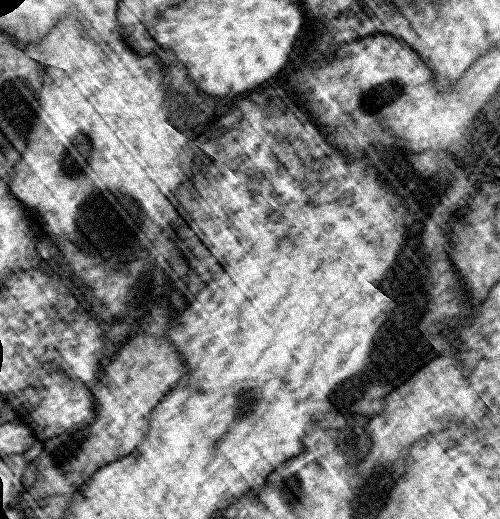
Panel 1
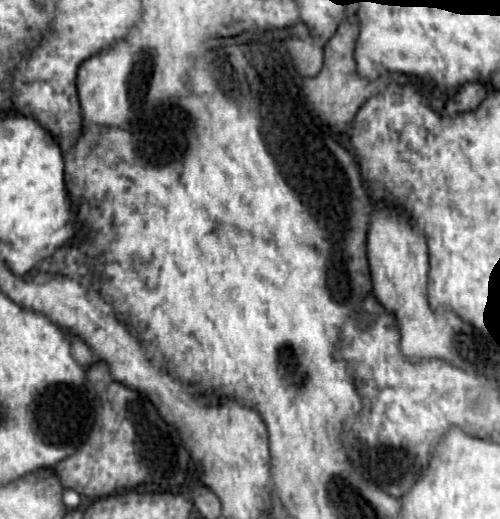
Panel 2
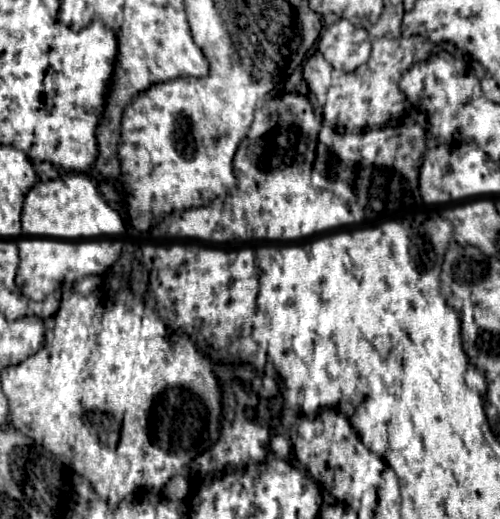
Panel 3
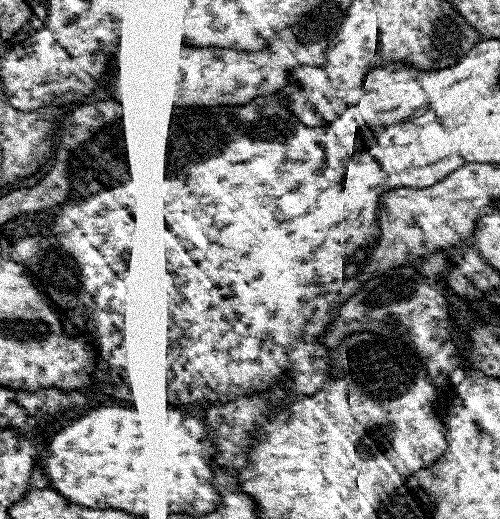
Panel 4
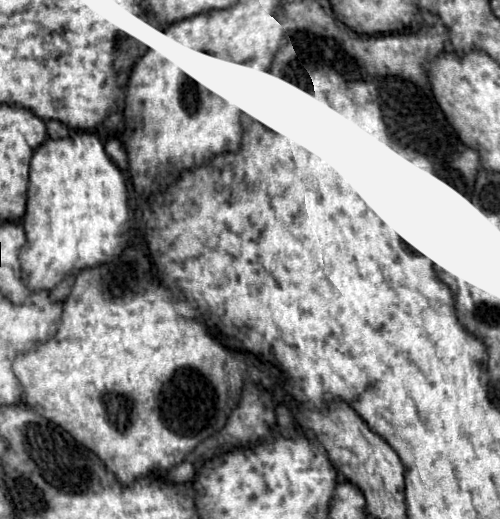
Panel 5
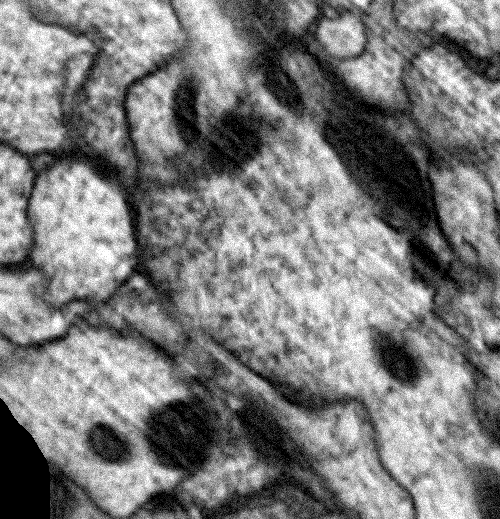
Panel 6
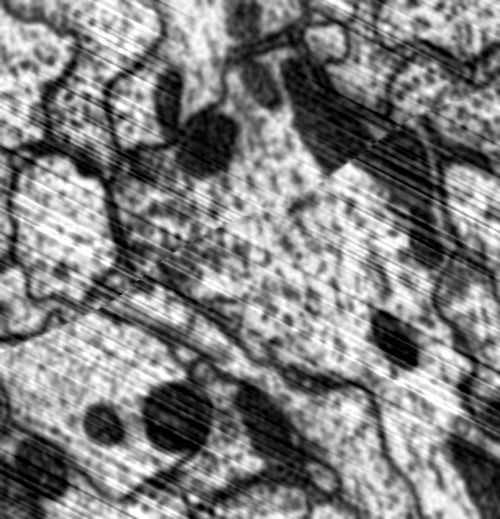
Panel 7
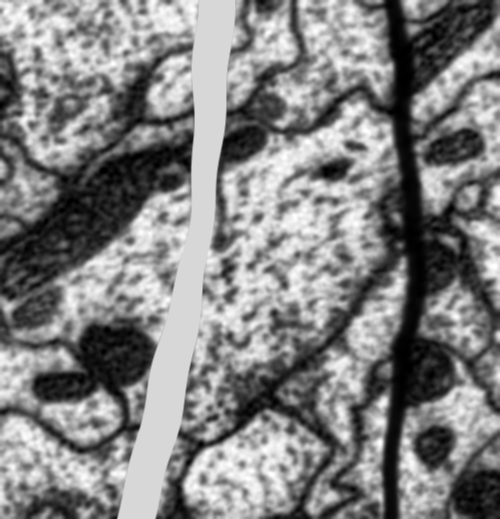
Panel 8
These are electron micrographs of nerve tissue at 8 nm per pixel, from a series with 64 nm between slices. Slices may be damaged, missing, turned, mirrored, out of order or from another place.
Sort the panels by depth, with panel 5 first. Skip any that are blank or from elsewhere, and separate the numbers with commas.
5, 3, 1, 4, 6, 7, 2, 8

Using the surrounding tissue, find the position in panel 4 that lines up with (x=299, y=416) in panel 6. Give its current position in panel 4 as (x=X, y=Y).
(x=380, y=252)

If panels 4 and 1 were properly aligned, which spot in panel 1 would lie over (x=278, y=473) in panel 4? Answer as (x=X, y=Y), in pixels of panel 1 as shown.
(x=134, y=85)

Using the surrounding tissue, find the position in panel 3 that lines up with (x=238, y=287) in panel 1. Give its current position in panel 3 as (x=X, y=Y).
(x=282, y=320)

